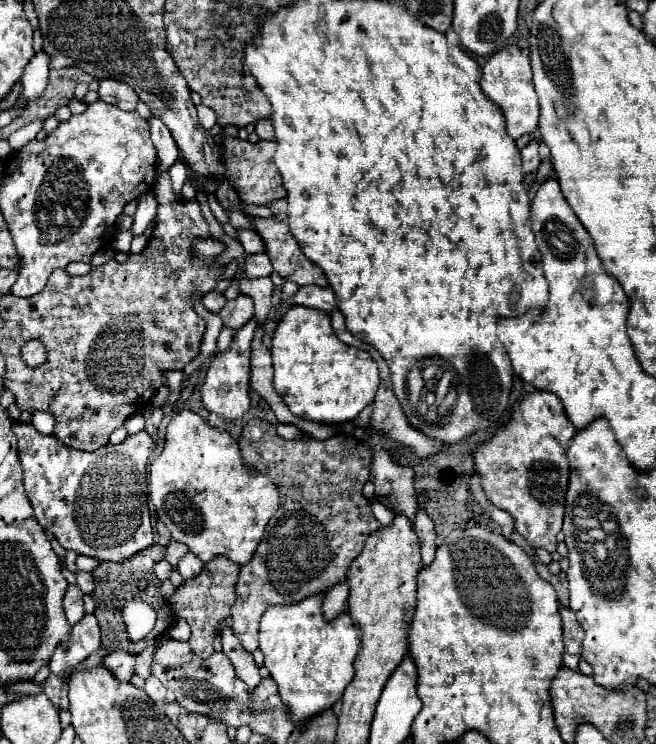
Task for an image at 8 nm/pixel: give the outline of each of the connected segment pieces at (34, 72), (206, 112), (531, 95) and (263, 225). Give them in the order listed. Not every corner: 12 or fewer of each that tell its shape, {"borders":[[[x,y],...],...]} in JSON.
{"borders":[[[41,51],[25,67],[21,95],[41,97],[49,79],[49,57]],[[199,105],[199,121],[205,129],[211,129],[217,121],[213,109]],[[503,47],[483,65],[481,91],[513,139],[535,133],[539,101],[529,57]],[[251,219],[273,269],[297,285],[327,285],[287,223]]]}

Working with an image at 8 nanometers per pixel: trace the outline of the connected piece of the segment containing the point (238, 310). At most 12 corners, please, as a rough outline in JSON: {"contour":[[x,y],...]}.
{"contour":[[247,295],[227,301],[219,311],[223,325],[241,329],[253,317]]}

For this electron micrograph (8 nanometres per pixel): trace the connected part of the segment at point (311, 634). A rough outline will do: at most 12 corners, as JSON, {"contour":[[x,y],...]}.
{"contour":[[323,595],[269,607],[259,649],[295,727],[355,677],[359,631]]}

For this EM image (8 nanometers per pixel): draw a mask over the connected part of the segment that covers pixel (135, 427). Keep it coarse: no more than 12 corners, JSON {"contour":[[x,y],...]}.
{"contour":[[143,413],[131,415],[125,421],[129,433],[139,433],[145,429]]}

